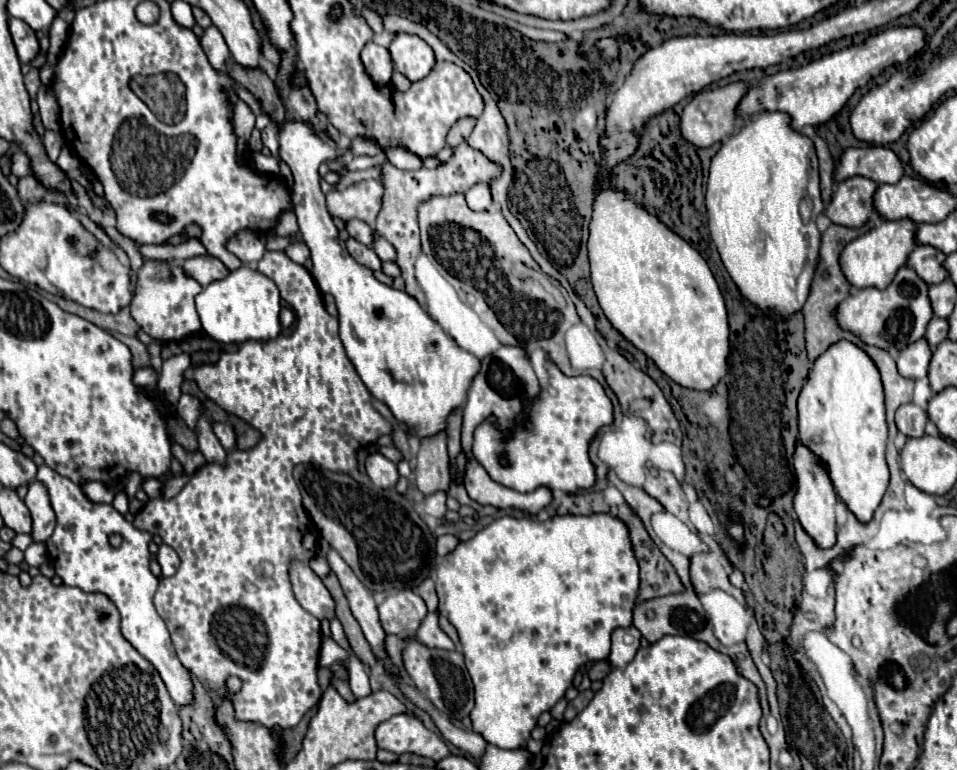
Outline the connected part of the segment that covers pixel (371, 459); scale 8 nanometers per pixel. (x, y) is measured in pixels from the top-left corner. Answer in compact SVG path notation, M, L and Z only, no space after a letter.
M374 452L368 456L366 474L370 476L372 484L376 484L378 488L394 488L400 478L398 466L392 460L388 460L386 456L382 456L380 452Z

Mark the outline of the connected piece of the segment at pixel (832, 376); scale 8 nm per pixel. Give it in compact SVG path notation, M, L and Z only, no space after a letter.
M842 340L838 344L832 344L814 362L810 380L806 382L798 398L798 428L800 428L800 440L804 440L804 444L808 444L808 448L812 448L828 464L830 478L838 496L858 516L858 520L868 522L888 488L890 476L884 458L888 426L884 414L884 392L882 392L880 372L864 350L854 346L852 342Z

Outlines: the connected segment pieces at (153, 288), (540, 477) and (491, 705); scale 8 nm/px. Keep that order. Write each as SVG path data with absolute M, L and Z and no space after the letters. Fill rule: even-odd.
M160 260L144 262L136 278L134 296L130 302L130 314L136 320L136 324L154 340L160 342L180 340L188 334L196 334L202 330L202 324L194 308L194 296L200 292L202 286L192 276L188 276L182 270L182 266L160 262Z
M546 356L546 370L550 374L548 378L550 390L542 388L540 394L532 398L532 402L528 404L524 418L508 430L500 430L494 416L486 418L474 430L472 456L480 466L484 466L484 470L490 474L492 480L516 492L532 492L540 486L546 486L550 490L562 490L568 494L574 494L578 490L588 490L596 484L596 466L590 462L590 456L588 456L590 442L602 426L612 426L614 422L612 400L608 398L604 386L598 380L594 380L592 376L566 376L548 356ZM500 458L506 458L508 464L506 466L500 464Z
M604 512L590 514L590 516L576 516L576 514L552 516L546 522L532 520L530 516L522 516L522 518L502 516L502 518L494 520L490 526L478 530L474 538L470 538L466 542L458 542L456 550L450 552L448 556L444 556L436 568L436 592L440 598L438 614L446 616L450 620L450 624L458 630L466 668L474 682L476 706L470 714L474 732L480 732L486 742L490 742L498 748L504 748L504 750L520 748L522 744L526 744L532 728L536 726L538 716L542 712L550 710L564 696L564 692L572 686L572 680L574 680L574 674L578 672L578 668L588 662L606 660L610 656L612 630L632 626L632 610L634 610L634 602L638 598L638 586L640 586L638 572L640 572L640 568L638 568L638 560L632 550L628 526L620 518L604 514Z

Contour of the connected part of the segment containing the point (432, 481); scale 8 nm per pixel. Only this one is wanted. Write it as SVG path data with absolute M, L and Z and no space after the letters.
M444 432L420 440L416 484L420 492L426 496L436 490L448 490L450 474L448 474L448 452Z

